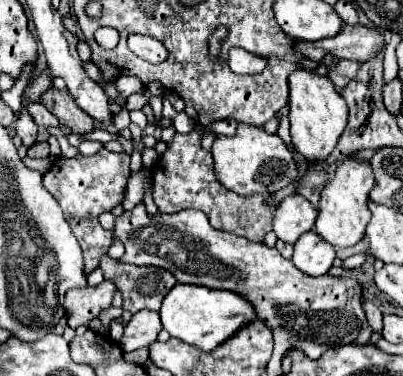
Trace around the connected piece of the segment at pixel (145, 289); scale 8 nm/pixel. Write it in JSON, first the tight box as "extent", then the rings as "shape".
{"extent":[100,256,176,314],"shape":[[[102,256],[100,268],[104,272],[104,278],[108,276],[116,282],[118,290],[124,296],[124,310],[132,314],[144,308],[158,312],[162,298],[176,286],[174,274],[156,266],[132,266],[114,262],[114,266],[106,270],[106,256]]]}

